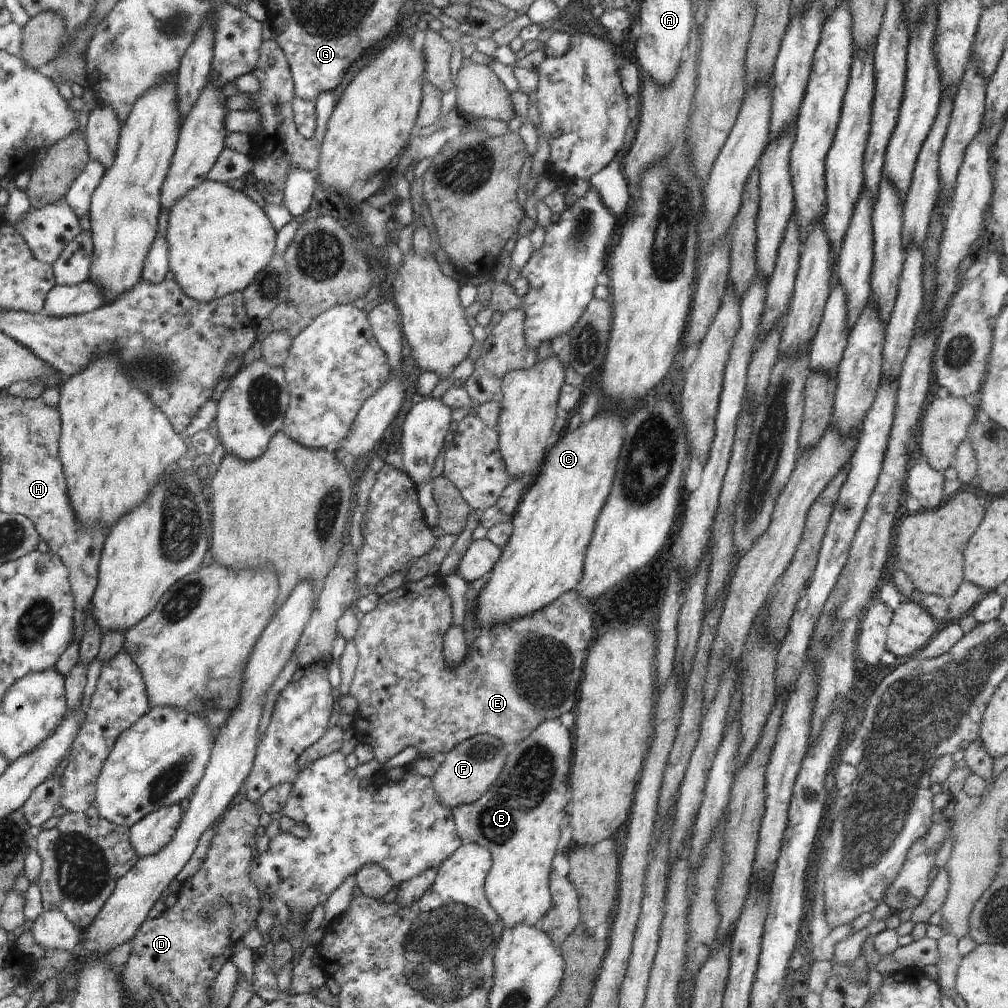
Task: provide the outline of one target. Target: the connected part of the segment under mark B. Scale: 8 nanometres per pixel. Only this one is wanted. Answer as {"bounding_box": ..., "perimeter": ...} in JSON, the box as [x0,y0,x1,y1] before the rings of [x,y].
{"bounding_box":[451,718,572,927],"perimeter":[[[558,718],[545,720],[509,752],[497,781],[482,798],[469,805],[455,806],[451,811],[458,836],[466,843],[476,843],[488,849],[493,860],[486,875],[485,895],[505,927],[524,923],[534,927],[552,906],[549,880],[551,862],[559,845],[560,820],[566,816],[568,772],[572,758],[570,731]]]}

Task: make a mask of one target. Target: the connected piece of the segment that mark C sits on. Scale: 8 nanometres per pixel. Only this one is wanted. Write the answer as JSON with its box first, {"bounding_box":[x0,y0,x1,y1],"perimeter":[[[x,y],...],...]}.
{"bounding_box":[473,412,623,630],"perimeter":[[[601,412],[573,431],[565,428],[554,437],[535,482],[528,487],[512,516],[513,531],[504,550],[501,550],[500,558],[492,567],[492,576],[477,596],[473,611],[478,630],[528,617],[543,610],[564,593],[575,590],[582,578],[586,549],[599,512],[611,491],[622,448],[623,424],[616,413]]]}

